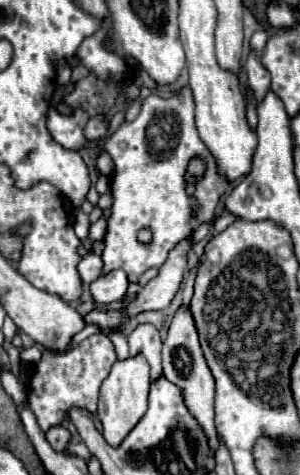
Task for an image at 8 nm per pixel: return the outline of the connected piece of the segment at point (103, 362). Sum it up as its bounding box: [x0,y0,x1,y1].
[27,335,117,431]

